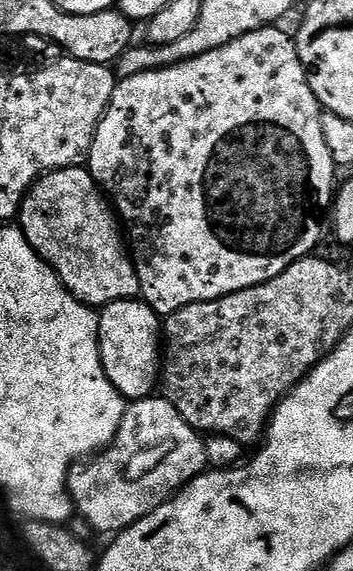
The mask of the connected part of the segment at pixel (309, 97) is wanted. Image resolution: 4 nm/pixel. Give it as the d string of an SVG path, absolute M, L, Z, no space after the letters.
M275 24L264 26L221 48L213 48L213 52L122 79L116 85L107 111L99 122L91 145L89 169L95 178L95 185L109 195L125 227L129 239L129 257L135 263L142 301L152 306L160 316L177 312L182 306L212 302L233 292L265 284L273 280L273 276L281 276L281 272L285 272L285 268L297 260L308 257L314 251L311 249L323 238L323 218L325 222L337 189L337 167L333 156L329 156L325 135L321 133L324 111L307 79L308 69L297 52L294 37L279 29L283 28Z

